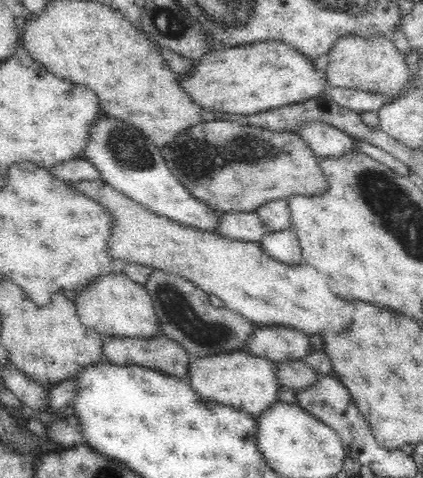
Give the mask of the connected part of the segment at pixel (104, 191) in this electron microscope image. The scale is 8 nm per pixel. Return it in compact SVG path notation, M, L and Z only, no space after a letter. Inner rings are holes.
M78 180L73 183L73 186L86 197L101 204L113 217L113 230L110 231L107 245L110 248L110 257L114 257L121 265L126 263L146 265L180 275L193 282L206 294L215 294L222 300L224 307L237 312L257 326L282 325L306 332L309 336L322 335L322 332L325 334L328 330L333 333L343 333L349 329L355 313L352 304L330 292L326 284L326 275L320 274L317 268L310 267L305 262L300 265L286 265L266 255L259 242L242 242L212 231L199 231L164 216L158 216L101 180Z

